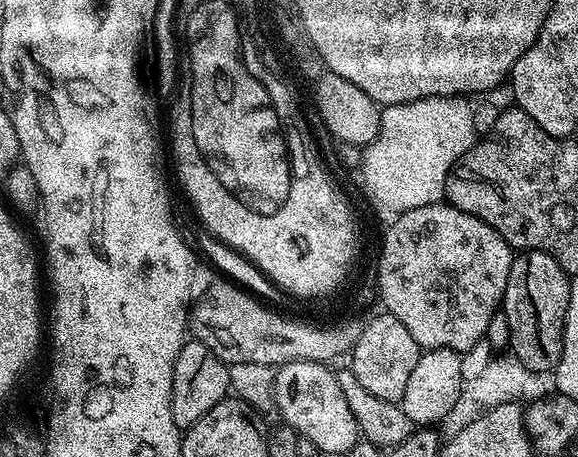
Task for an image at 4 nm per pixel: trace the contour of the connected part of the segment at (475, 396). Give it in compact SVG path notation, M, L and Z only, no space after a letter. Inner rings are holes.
M506 355L506 357L492 356L491 361L486 364L484 369L475 373L470 379L462 381L459 398L441 424L442 434L446 438L453 438L471 422L478 420L483 413L489 412L495 405L536 401L555 392L556 374L553 371L527 369L521 361L512 355Z

